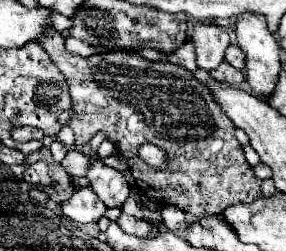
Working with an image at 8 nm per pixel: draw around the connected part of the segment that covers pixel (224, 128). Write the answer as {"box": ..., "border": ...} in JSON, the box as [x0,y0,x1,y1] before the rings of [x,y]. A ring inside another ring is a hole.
{"box":[41,31,261,217],"border":[[[49,31],[49,35],[41,39],[41,47],[51,55],[71,91],[73,115],[69,119],[69,127],[75,131],[75,145],[85,145],[97,131],[105,131],[109,141],[113,141],[127,159],[137,187],[149,199],[161,201],[163,205],[177,205],[195,217],[221,213],[233,203],[251,203],[261,197],[261,179],[253,173],[253,167],[243,155],[243,147],[235,137],[235,123],[225,115],[225,111],[221,111],[221,105],[213,99],[209,87],[193,79],[193,71],[169,61],[149,61],[129,51],[75,57],[65,51],[63,43],[65,39],[59,31]],[[143,143],[157,143],[163,147],[171,167],[167,171],[155,171],[153,167],[141,163],[137,149]]]}

